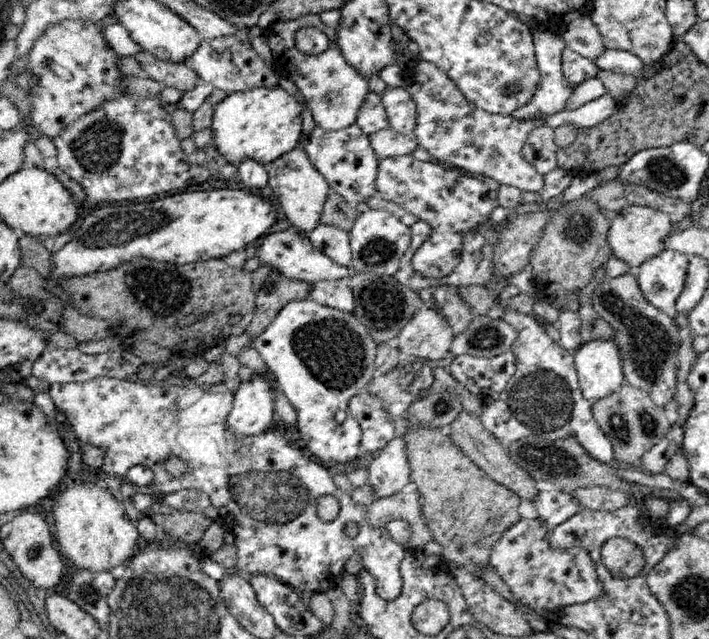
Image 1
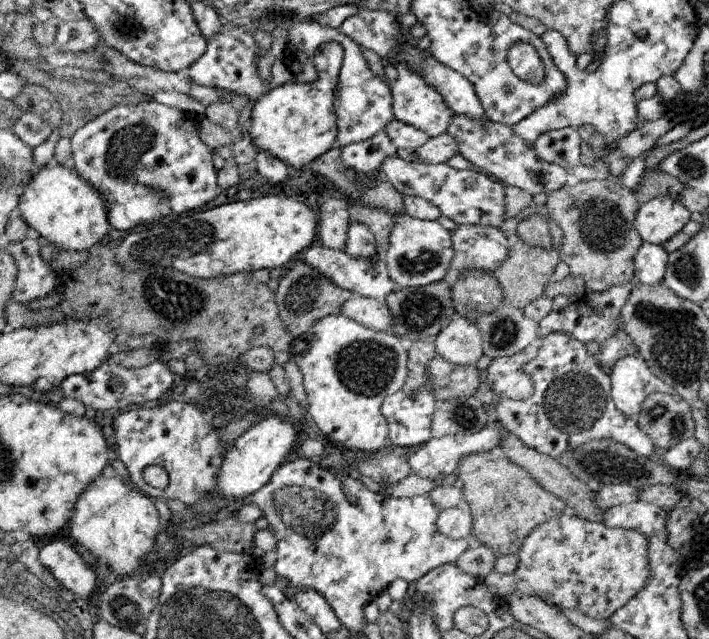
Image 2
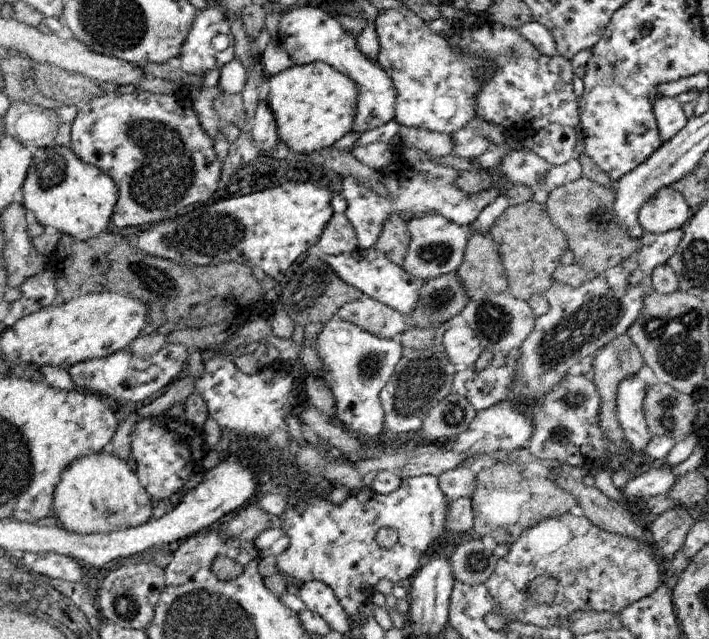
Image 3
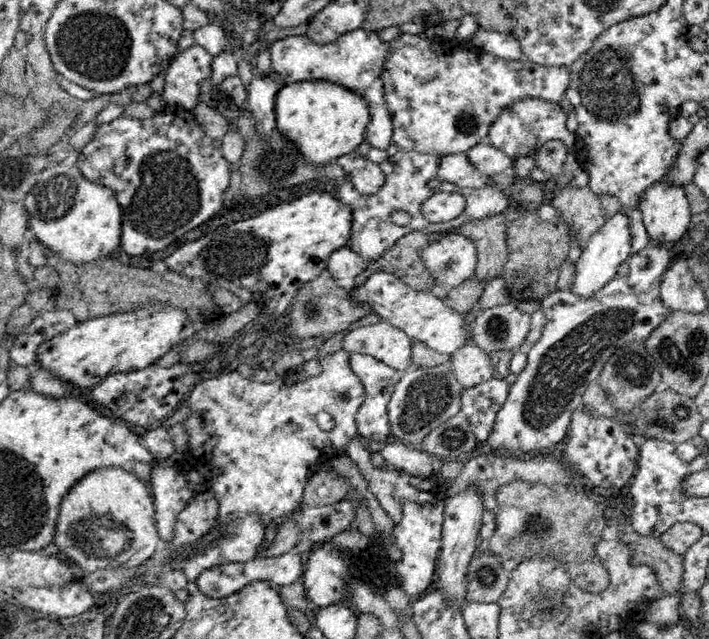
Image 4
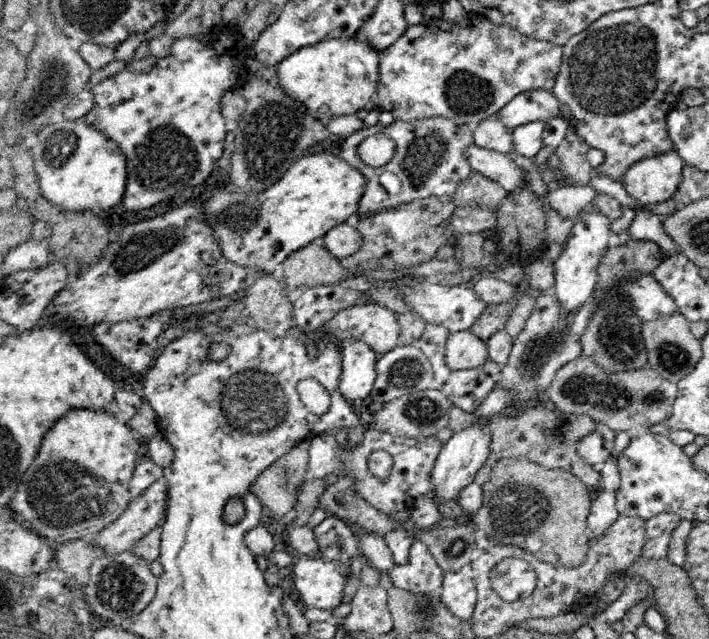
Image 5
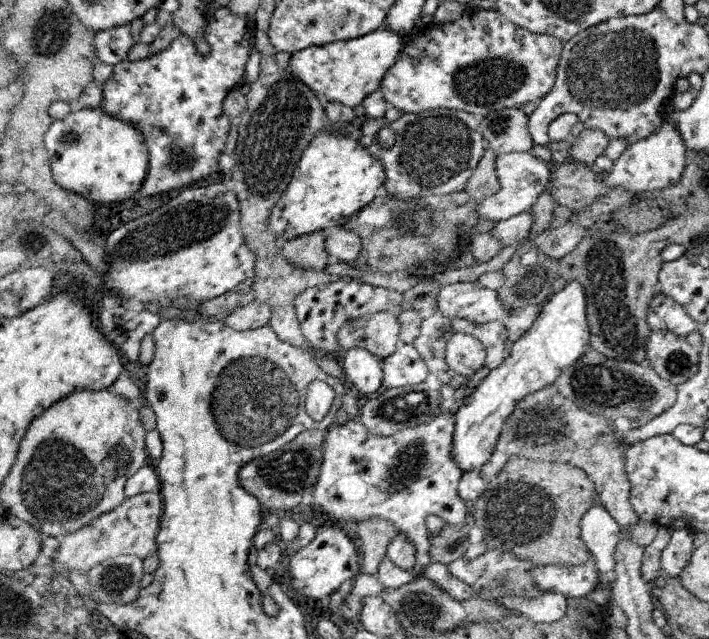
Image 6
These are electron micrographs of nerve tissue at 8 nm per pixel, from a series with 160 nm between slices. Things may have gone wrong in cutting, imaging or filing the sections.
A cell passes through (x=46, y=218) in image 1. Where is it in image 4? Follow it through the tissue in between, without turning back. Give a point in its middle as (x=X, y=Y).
(x=83, y=222)

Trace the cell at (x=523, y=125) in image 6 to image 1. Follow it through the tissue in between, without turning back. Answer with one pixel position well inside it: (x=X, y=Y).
(x=387, y=143)

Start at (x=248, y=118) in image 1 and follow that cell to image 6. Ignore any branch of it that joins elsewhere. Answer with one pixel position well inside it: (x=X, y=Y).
(x=349, y=72)

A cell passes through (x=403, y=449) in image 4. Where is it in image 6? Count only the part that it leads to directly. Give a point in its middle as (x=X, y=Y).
(x=222, y=397)

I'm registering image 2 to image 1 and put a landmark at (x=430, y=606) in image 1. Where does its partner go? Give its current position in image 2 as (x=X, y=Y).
(x=472, y=613)

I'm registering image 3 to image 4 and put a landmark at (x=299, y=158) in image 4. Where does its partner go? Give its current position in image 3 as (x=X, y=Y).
(x=297, y=130)

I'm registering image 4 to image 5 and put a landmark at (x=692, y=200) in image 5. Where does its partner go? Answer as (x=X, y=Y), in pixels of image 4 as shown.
(x=697, y=212)

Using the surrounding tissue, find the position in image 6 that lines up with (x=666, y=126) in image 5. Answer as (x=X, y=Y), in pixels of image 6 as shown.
(x=666, y=126)

